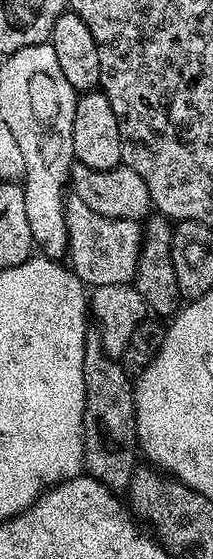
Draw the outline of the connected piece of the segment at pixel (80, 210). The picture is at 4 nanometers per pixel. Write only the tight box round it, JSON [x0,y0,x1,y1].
[64,194,143,288]

